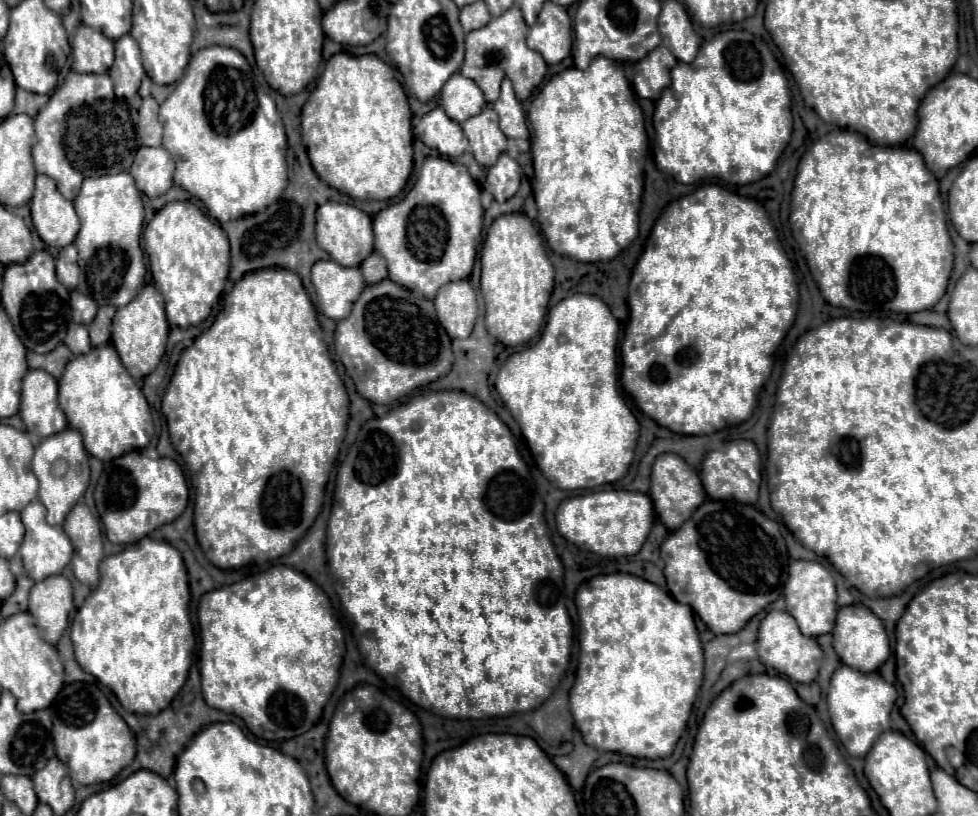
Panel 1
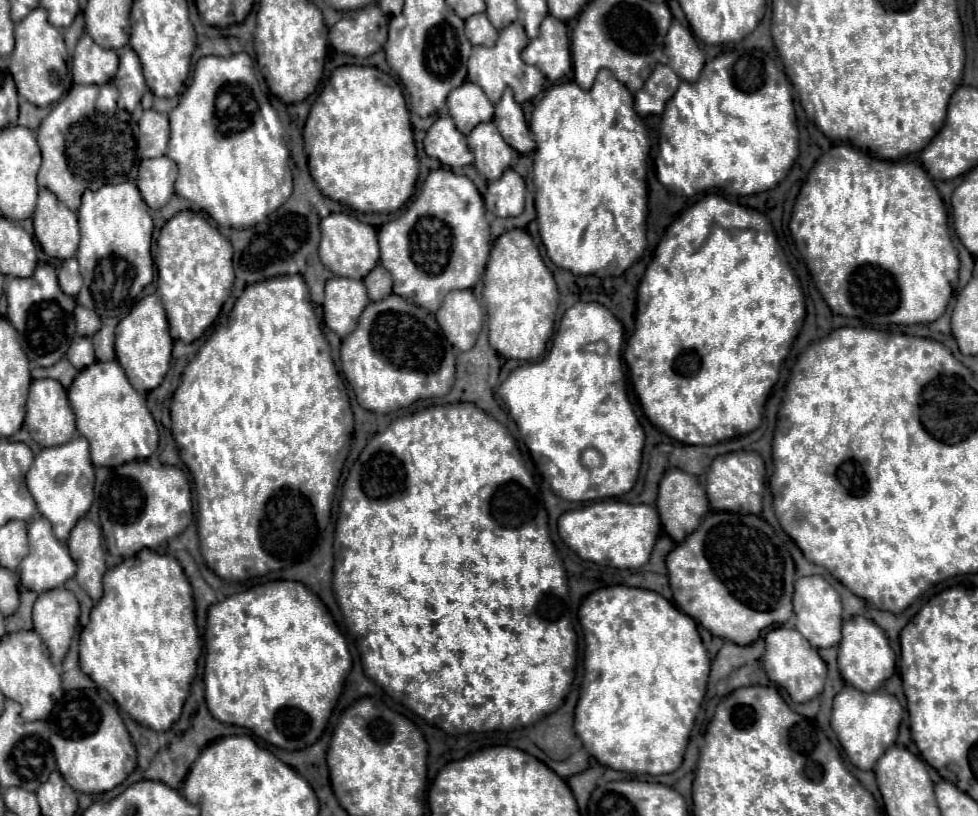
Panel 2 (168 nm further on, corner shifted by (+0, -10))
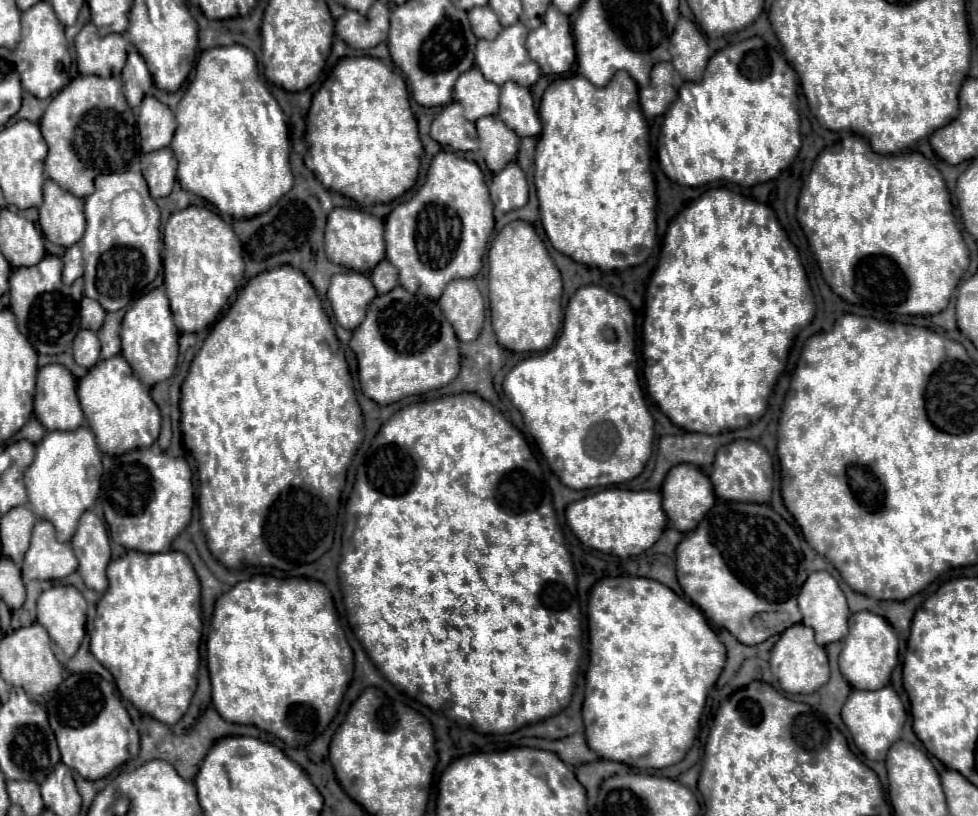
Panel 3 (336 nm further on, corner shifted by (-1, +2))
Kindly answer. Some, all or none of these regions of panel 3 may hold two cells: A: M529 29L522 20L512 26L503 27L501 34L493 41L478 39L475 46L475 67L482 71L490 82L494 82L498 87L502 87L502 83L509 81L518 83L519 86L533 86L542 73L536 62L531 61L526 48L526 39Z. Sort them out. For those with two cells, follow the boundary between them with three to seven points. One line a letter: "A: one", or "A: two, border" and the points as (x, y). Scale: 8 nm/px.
A: one

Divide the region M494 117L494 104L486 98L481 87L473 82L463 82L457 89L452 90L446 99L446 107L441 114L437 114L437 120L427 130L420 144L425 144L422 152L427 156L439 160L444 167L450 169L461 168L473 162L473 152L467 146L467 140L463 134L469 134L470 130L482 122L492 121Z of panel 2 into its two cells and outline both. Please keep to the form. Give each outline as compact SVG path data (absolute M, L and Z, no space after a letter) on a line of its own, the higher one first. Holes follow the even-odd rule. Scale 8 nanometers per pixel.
M466 81L449 93L444 111L453 118L457 130L468 135L478 124L492 121L494 104L481 87Z
M445 111L437 114L437 120L427 130L421 143L425 144L422 152L452 170L473 162L473 152L467 146L465 136L457 130L453 118Z

